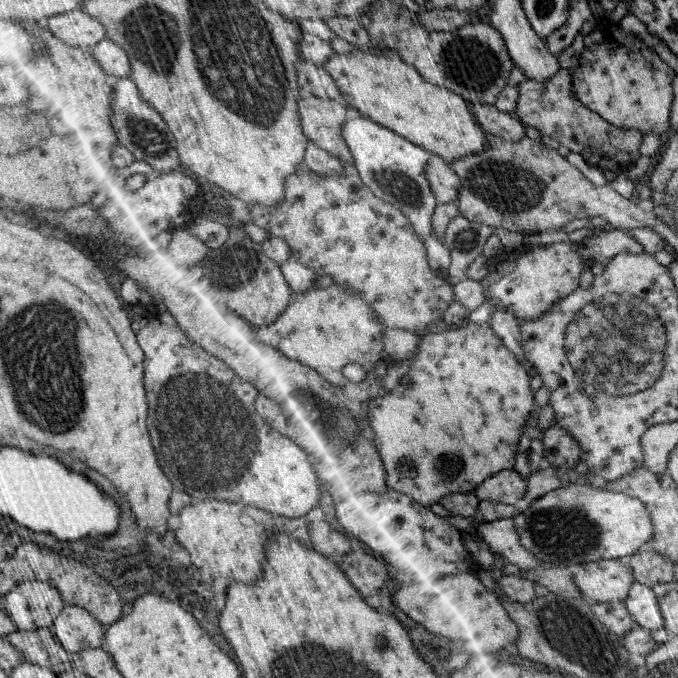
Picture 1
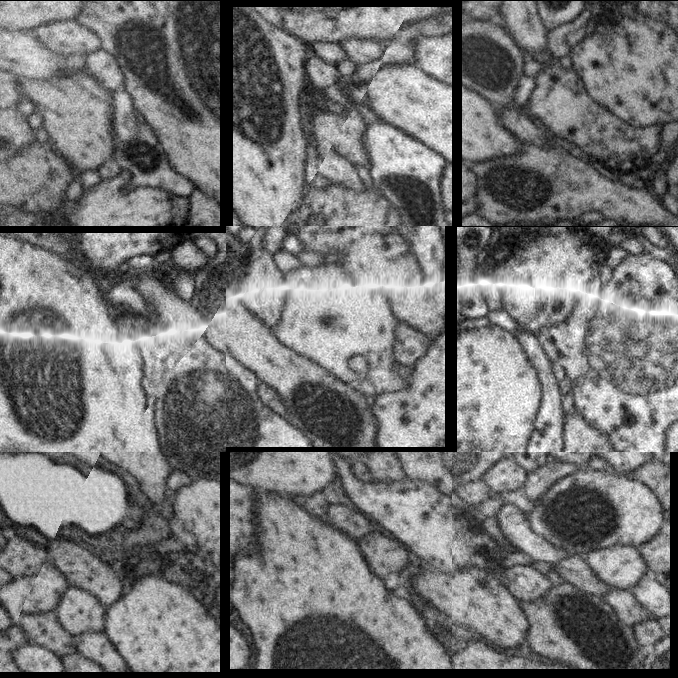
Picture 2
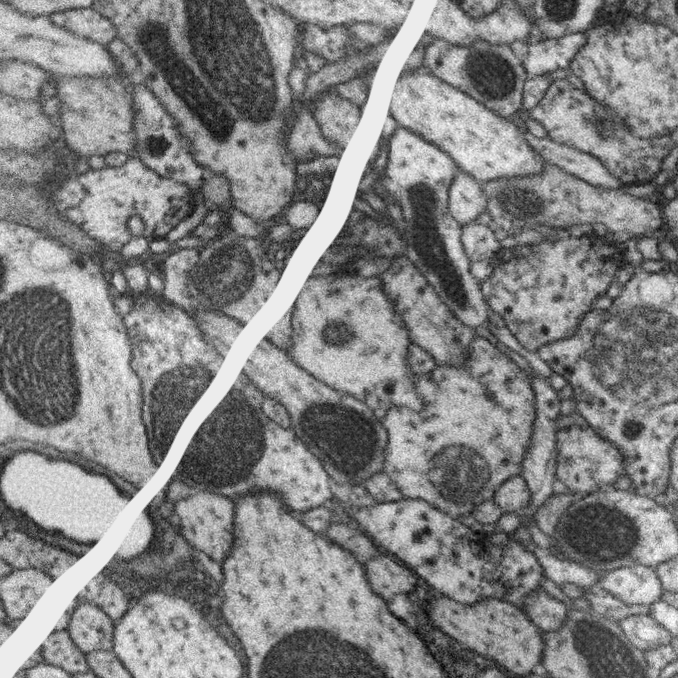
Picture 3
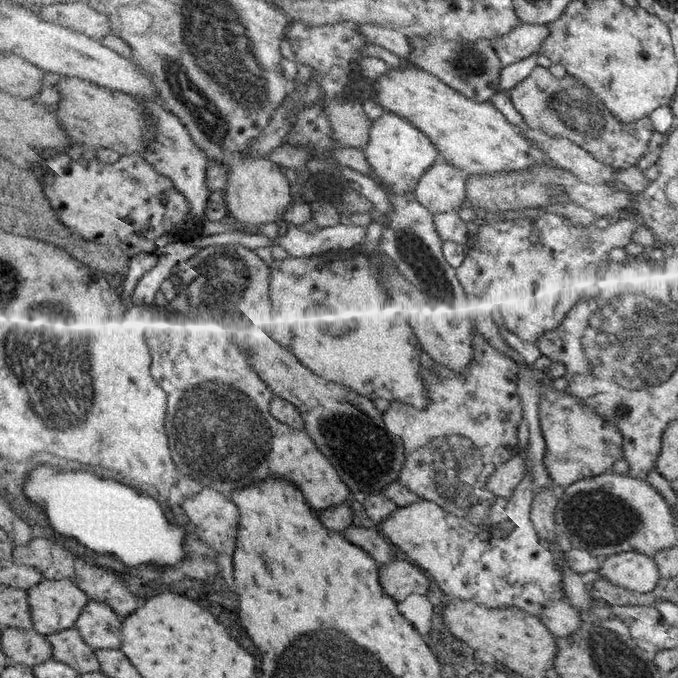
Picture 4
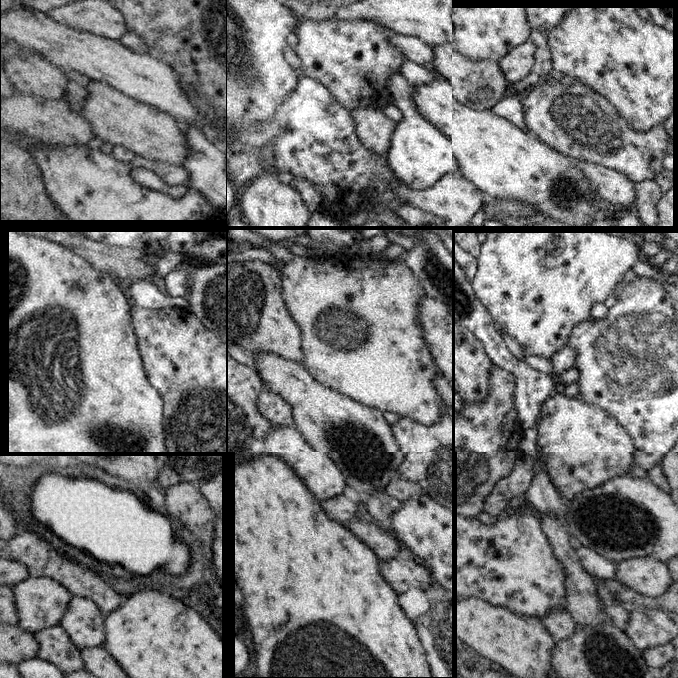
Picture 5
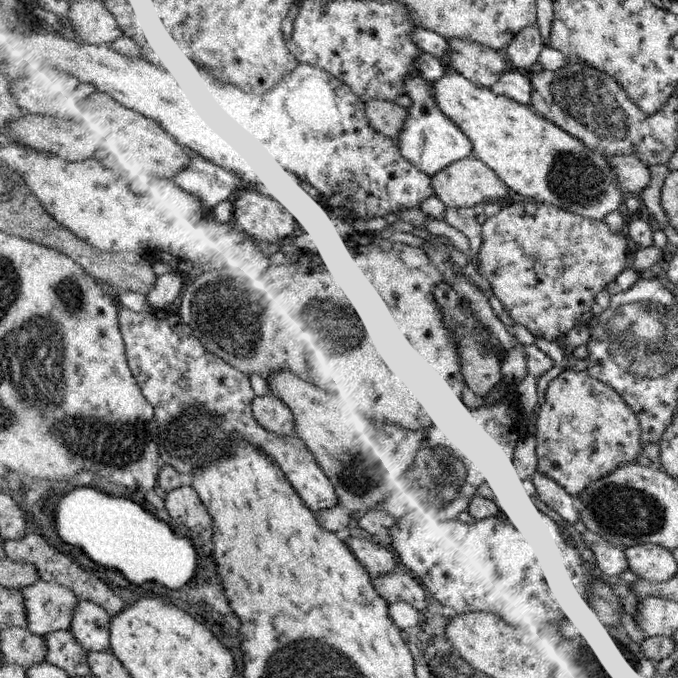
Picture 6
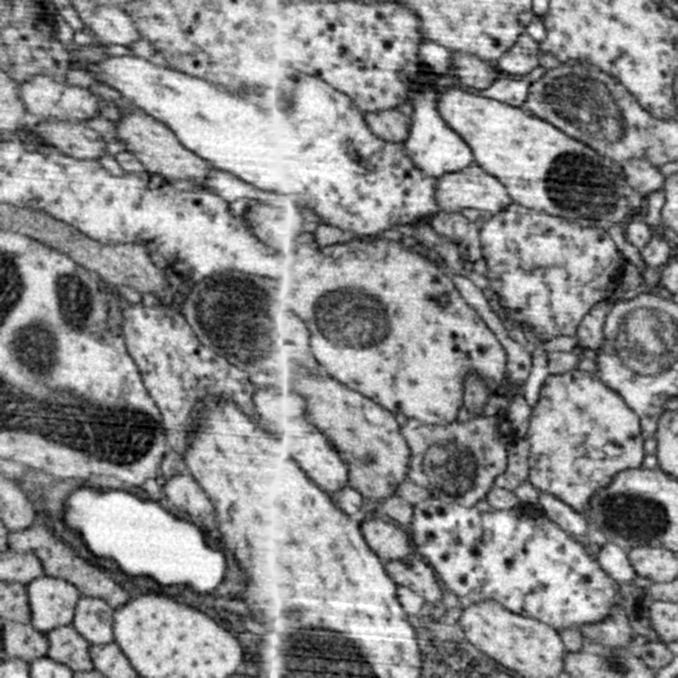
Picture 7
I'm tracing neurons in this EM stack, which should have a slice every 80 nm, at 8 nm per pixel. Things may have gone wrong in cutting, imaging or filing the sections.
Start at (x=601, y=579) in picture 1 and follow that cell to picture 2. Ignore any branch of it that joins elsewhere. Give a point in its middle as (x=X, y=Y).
(x=622, y=567)

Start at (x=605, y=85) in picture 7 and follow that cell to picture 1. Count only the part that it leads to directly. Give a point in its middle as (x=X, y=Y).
(x=551, y=107)

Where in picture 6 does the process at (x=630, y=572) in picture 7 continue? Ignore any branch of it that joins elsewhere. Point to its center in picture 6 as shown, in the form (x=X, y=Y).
(x=611, y=559)

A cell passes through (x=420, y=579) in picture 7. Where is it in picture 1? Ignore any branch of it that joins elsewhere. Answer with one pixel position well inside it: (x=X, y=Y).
(x=368, y=574)

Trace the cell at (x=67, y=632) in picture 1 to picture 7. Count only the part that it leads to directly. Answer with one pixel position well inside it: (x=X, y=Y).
(x=97, y=620)

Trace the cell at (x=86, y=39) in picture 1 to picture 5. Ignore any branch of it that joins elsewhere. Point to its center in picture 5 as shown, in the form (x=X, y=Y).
(x=99, y=17)

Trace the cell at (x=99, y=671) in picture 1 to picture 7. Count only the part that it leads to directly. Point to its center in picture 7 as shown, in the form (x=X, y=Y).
(x=111, y=660)

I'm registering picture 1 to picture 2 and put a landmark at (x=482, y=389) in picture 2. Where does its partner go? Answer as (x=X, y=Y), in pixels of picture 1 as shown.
(x=465, y=390)

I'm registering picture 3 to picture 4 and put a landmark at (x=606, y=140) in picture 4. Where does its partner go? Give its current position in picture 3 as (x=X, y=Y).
(x=631, y=153)

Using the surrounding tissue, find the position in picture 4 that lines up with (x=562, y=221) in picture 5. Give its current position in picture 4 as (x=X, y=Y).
(x=553, y=207)

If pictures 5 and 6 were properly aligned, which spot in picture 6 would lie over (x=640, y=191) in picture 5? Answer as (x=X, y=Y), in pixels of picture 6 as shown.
(x=643, y=176)

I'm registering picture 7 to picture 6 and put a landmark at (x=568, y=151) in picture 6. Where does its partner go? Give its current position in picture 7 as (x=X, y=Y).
(x=568, y=154)

